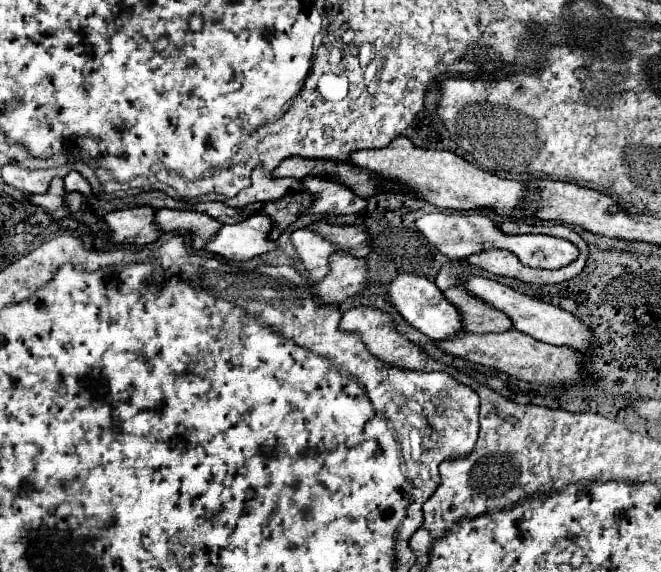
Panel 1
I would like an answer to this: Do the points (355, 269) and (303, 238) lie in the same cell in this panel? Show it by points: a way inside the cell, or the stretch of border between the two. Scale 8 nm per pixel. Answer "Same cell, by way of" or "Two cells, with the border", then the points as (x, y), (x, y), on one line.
Two cells, with the border (312, 283), (320, 282), (328, 274), (328, 259), (331, 257), (332, 253), (337, 252)

